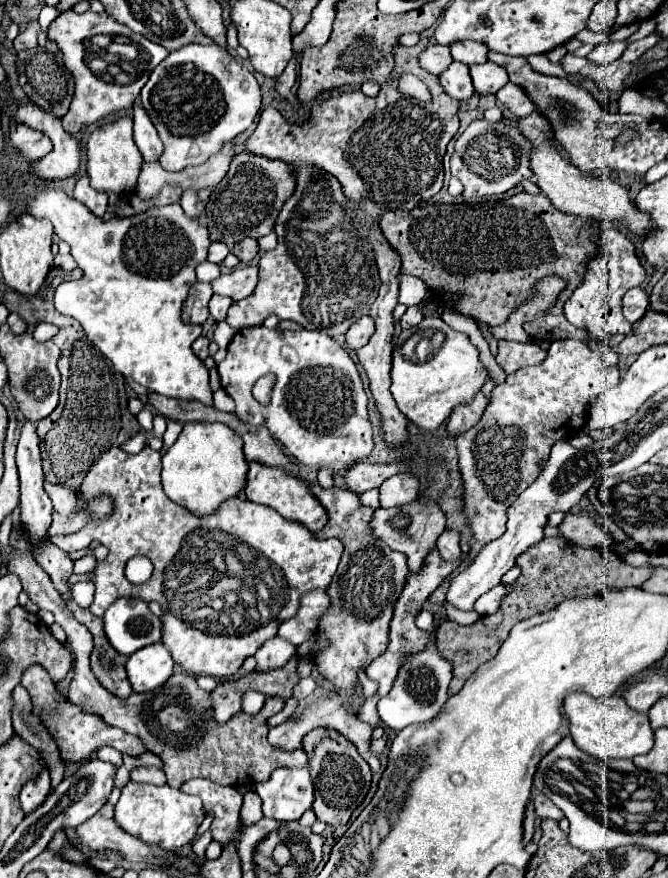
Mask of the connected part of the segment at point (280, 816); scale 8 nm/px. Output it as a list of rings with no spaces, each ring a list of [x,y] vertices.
[[[309,766],[273,770],[269,780],[255,784],[255,790],[263,800],[263,816],[279,822],[299,820],[315,800]]]

